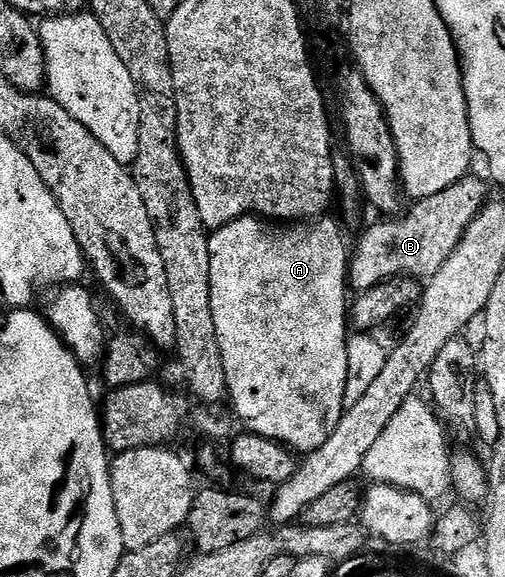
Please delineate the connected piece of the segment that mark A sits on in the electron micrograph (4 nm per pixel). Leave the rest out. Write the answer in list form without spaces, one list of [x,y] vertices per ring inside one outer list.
[[[243,216],[214,229],[209,236],[213,326],[217,326],[229,404],[243,419],[246,431],[276,440],[296,454],[325,446],[345,411],[349,244],[343,241],[338,226],[326,220],[282,224]]]

